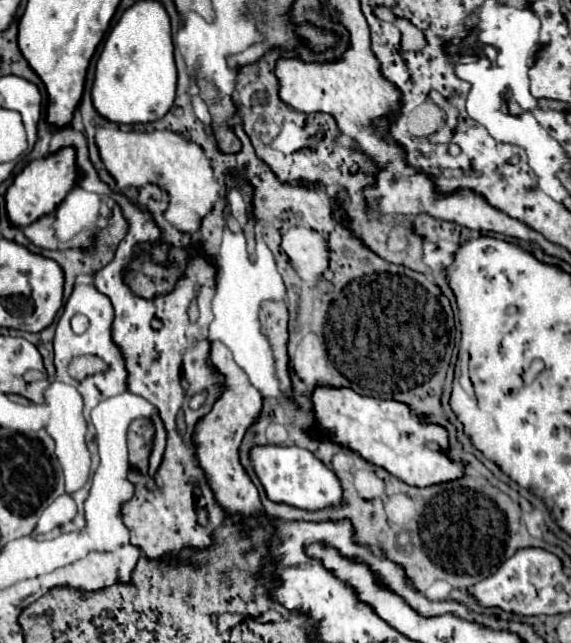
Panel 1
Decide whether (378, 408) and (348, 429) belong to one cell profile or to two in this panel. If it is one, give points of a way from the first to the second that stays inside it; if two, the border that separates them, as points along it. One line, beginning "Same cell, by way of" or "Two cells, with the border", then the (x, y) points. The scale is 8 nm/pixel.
Same cell, by way of (363, 420)

